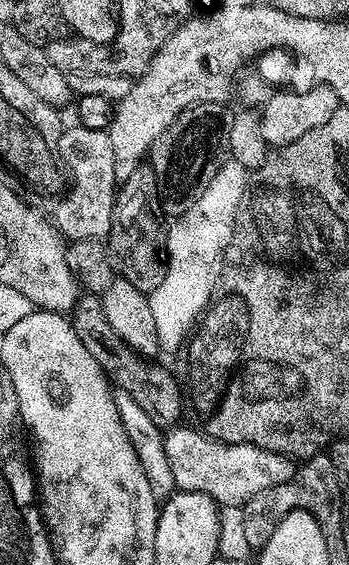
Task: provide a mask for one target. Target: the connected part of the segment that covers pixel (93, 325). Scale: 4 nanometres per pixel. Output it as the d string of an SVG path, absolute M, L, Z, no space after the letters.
M94 294L79 295L72 309L72 323L76 330L76 338L84 342L84 350L96 358L96 362L102 368L102 373L110 381L114 388L124 390L144 406L150 415L162 426L174 426L179 423L178 415L182 412L182 400L184 404L184 392L174 373L169 367L161 368L158 362L143 362L137 352L129 346L112 330L108 318L104 318L101 299Z

